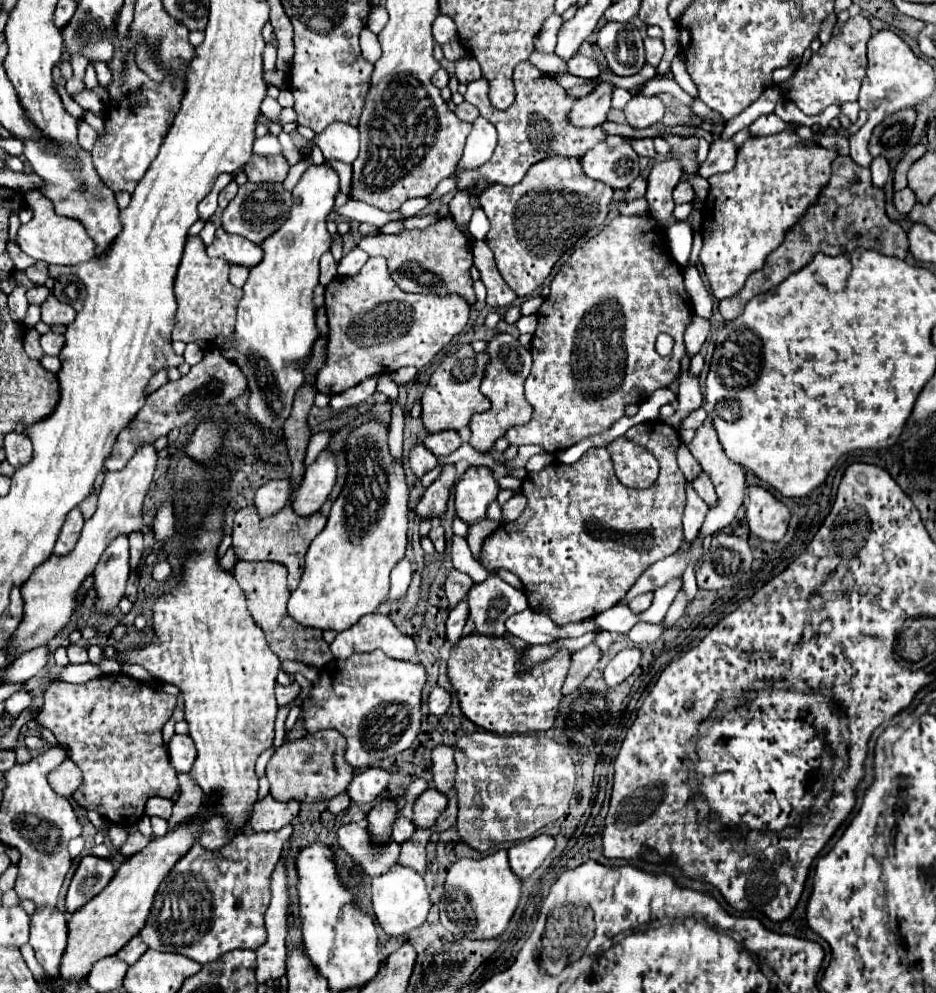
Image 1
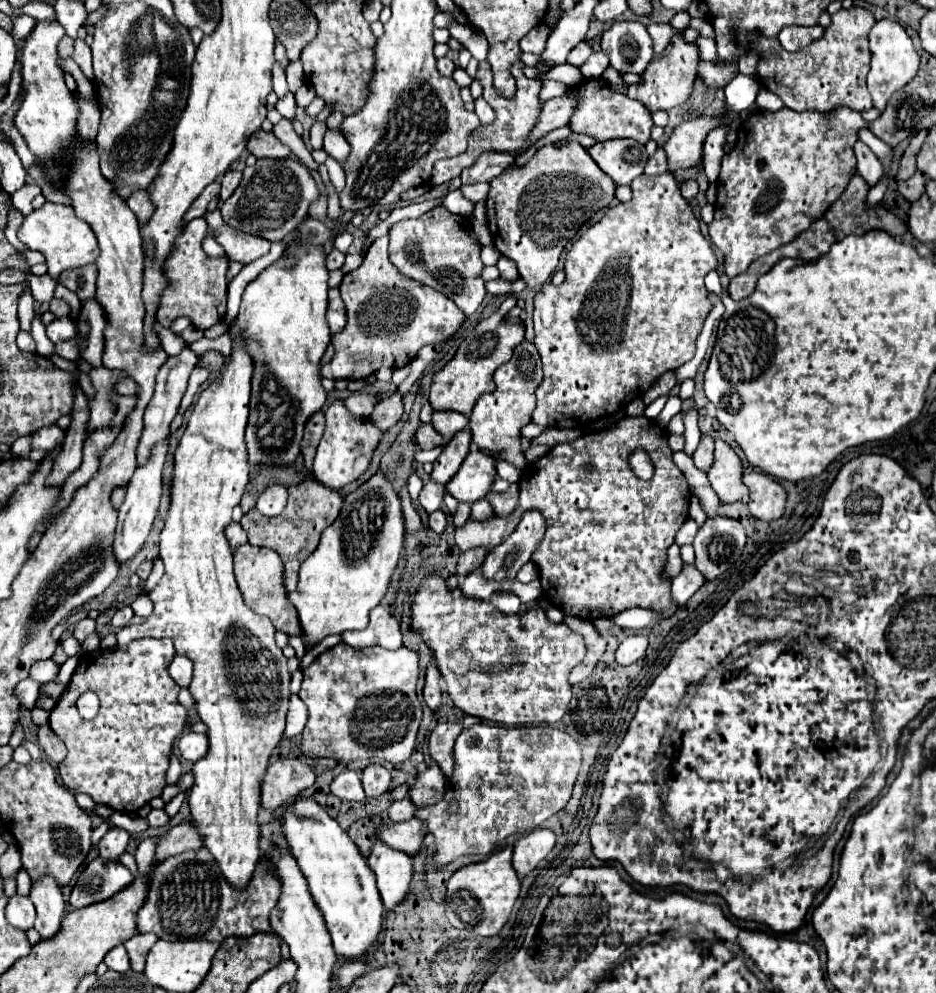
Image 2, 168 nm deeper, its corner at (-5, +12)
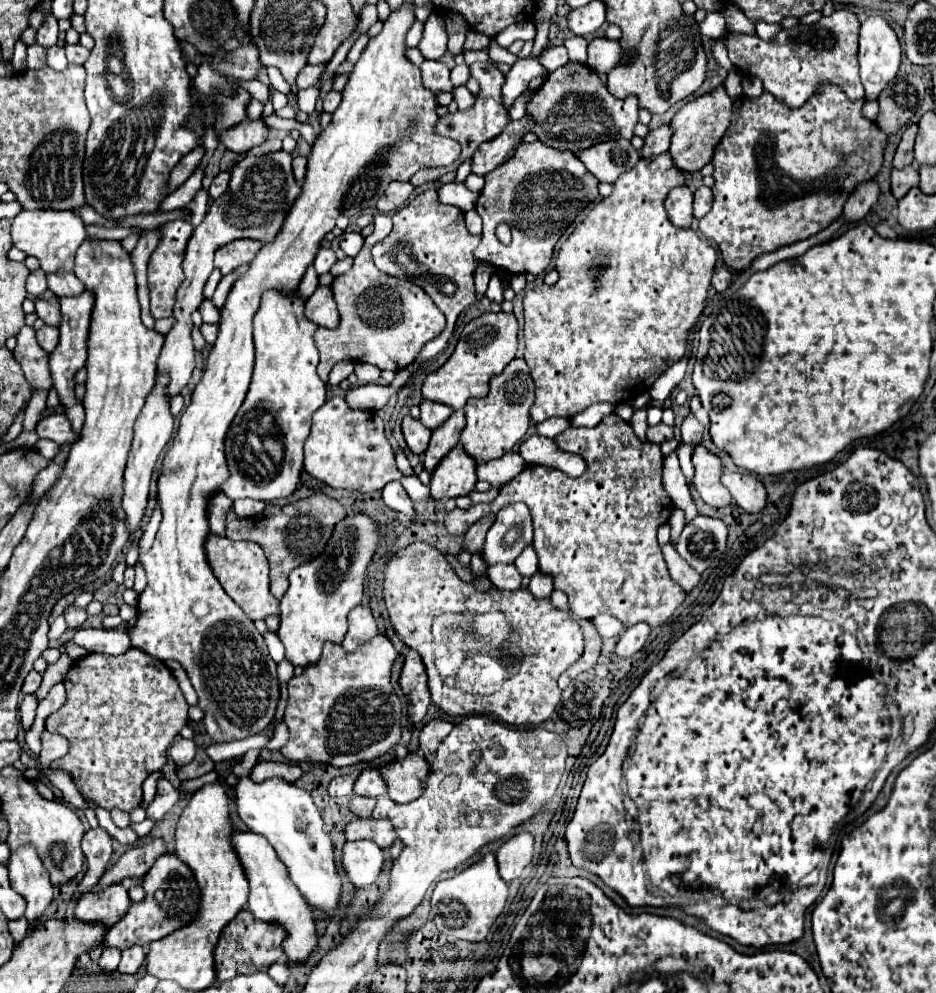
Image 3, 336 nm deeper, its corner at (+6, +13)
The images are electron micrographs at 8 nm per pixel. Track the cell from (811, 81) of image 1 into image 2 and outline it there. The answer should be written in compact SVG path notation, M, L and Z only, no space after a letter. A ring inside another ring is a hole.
M856 4L850 10L842 8L832 16L832 24L824 30L824 36L804 50L782 50L778 54L762 56L758 64L758 78L796 112L814 110L826 114L836 106L848 106L858 112L870 110L872 98L866 90L866 74L870 68L868 32L874 22L876 20L866 6Z

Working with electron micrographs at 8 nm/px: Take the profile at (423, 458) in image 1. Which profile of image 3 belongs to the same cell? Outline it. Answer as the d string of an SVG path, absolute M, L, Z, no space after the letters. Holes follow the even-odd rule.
M405 415L403 417L403 435L405 435L405 441L407 441L407 445L413 453L417 453L417 455L425 453L425 449L429 445L431 431L419 419L413 419L411 415Z

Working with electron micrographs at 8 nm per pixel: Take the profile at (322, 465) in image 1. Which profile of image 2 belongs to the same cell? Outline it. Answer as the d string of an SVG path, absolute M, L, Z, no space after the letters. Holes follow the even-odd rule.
M334 402L326 410L326 430L318 444L318 452L314 458L314 476L320 484L338 490L350 482L354 482L370 464L372 450L376 448L382 430L378 430L368 418L354 418L348 414L342 402Z

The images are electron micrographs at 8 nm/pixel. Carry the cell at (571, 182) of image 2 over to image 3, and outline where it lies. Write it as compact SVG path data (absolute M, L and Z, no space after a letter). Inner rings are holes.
M539 141L521 143L507 163L485 175L485 187L475 207L483 219L483 239L475 249L475 259L511 275L545 273L561 233L597 199L597 183L599 181L587 173L585 165L571 151L555 151L547 145L539 145ZM501 221L507 221L513 229L513 241L509 245L499 243L495 237L495 229Z

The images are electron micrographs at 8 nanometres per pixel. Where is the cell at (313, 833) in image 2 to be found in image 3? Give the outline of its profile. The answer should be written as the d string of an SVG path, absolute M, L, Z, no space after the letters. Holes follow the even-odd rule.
M245 775L239 777L235 785L235 805L249 831L263 835L273 845L277 857L285 863L291 881L295 881L305 901L319 913L331 915L341 897L341 877L333 865L331 837L323 829L323 819L311 795L281 777L257 783Z

